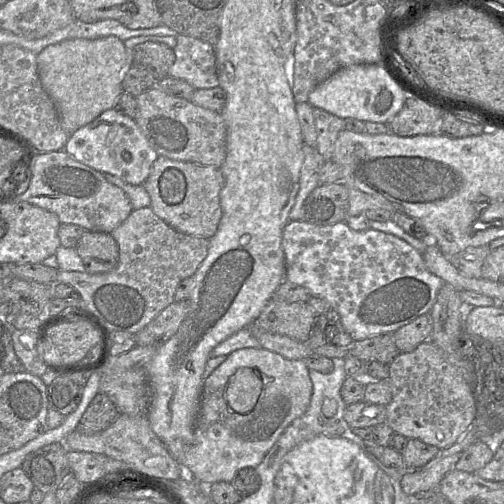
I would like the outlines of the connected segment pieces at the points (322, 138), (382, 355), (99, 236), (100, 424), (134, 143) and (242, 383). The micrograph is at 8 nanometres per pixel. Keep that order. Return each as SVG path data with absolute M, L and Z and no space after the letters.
M313 108L317 132L315 149L324 158L331 160L339 133L345 129L345 119L337 117L321 108Z
M383 333L355 341L350 353L366 362L389 364L401 352L395 344L393 334Z
M86 231L75 250L83 261L85 272L89 274L110 272L119 261L119 247L110 233Z
M99 392L90 402L75 430L82 434L94 434L109 427L119 415L113 400Z
M115 108L104 111L95 120L70 135L64 151L91 168L101 173L113 174L132 185L144 184L159 156L135 119Z
M242 348L230 353L204 380L200 407L194 425L194 441L184 457L184 466L200 483L231 482L243 468L255 468L284 430L308 409L313 391L309 369L303 360L292 360L260 348Z

